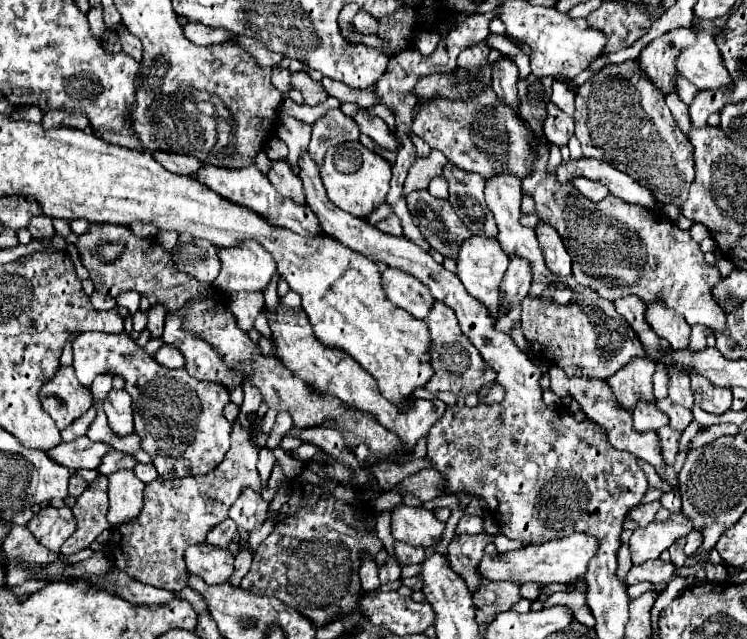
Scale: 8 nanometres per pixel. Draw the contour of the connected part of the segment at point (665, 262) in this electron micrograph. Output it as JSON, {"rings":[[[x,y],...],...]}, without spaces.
{"rings":[[[533,135],[535,141],[535,161],[531,165],[529,177],[523,179],[523,189],[533,195],[535,199],[535,211],[541,221],[547,225],[553,225],[557,233],[563,239],[563,245],[567,253],[571,255],[573,261],[573,277],[579,285],[589,287],[597,291],[601,297],[607,297],[609,301],[615,301],[619,297],[627,295],[637,295],[641,301],[651,303],[651,301],[665,301],[669,309],[675,309],[685,317],[689,325],[705,325],[713,327],[715,331],[725,329],[727,315],[723,309],[713,301],[713,287],[721,281],[717,265],[709,265],[699,249],[699,243],[691,239],[689,231],[681,231],[671,219],[665,219],[659,223],[659,213],[657,209],[643,209],[641,205],[631,205],[621,201],[619,197],[607,195],[603,201],[593,203],[585,195],[581,195],[571,181],[557,181],[553,173],[547,173],[547,159],[549,159],[549,145],[543,137]]]}

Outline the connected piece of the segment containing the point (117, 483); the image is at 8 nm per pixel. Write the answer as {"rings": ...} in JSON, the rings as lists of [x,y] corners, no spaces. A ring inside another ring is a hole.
{"rings":[[[121,469],[109,479],[109,513],[107,519],[111,525],[119,525],[121,521],[131,521],[141,511],[143,501],[143,481],[131,469]]]}

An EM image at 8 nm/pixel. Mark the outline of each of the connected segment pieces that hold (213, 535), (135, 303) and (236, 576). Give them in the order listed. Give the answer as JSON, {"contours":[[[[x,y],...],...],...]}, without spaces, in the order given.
{"contours":[[[[221,521],[219,525],[215,525],[211,531],[209,531],[209,535],[207,535],[207,543],[209,545],[217,545],[217,547],[227,547],[229,543],[231,543],[231,539],[233,539],[233,535],[237,533],[237,525],[235,525],[235,521]]],[[[121,293],[115,301],[117,301],[119,307],[125,307],[133,315],[133,313],[139,311],[139,299],[141,297],[137,297],[137,293]]],[[[243,539],[243,541],[239,543],[239,553],[235,555],[235,573],[233,573],[233,577],[229,579],[229,583],[233,583],[235,587],[239,585],[241,577],[245,575],[245,571],[249,571],[251,557],[253,557],[253,551],[251,551],[251,547],[249,547],[247,539]]]]}

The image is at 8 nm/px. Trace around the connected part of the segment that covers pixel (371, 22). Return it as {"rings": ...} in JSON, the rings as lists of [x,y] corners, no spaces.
{"rings":[[[359,11],[355,17],[353,17],[353,27],[355,27],[355,31],[359,31],[359,33],[375,33],[377,31],[377,19],[373,19],[371,15],[367,15],[365,11]]]}

